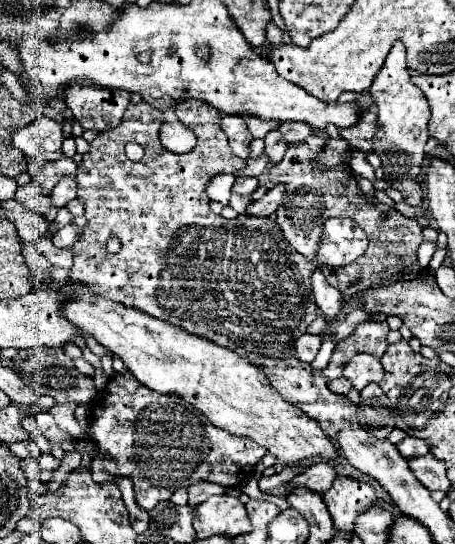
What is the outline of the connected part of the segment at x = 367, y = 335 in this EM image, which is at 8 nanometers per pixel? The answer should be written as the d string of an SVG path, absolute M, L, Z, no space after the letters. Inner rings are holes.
M365 321L349 335L347 339L339 341L329 365L321 371L325 379L339 379L343 375L343 367L349 363L349 359L357 353L369 353L375 357L381 357L387 347L387 333L389 327L387 323L375 323L375 321ZM369 325L369 327L365 327Z

